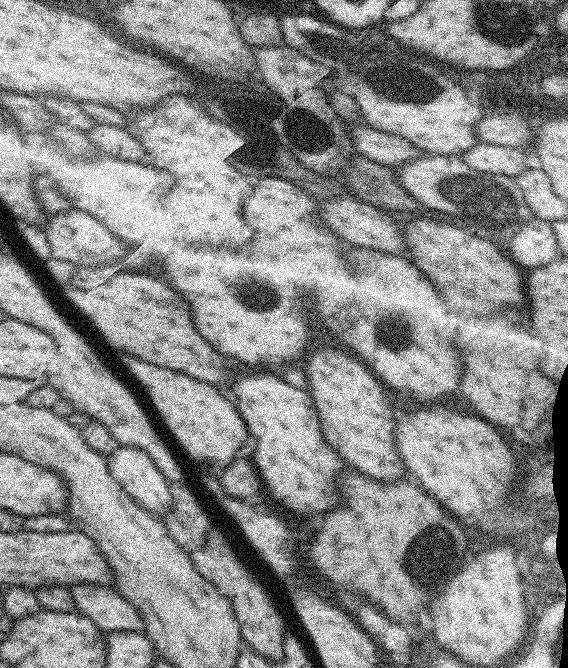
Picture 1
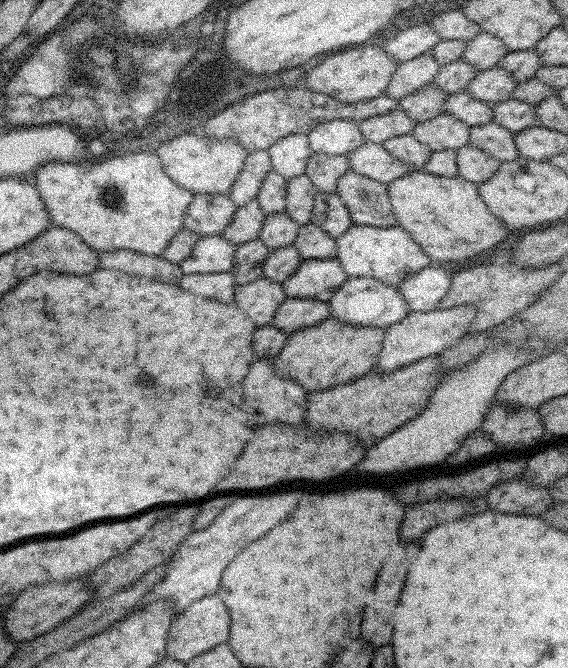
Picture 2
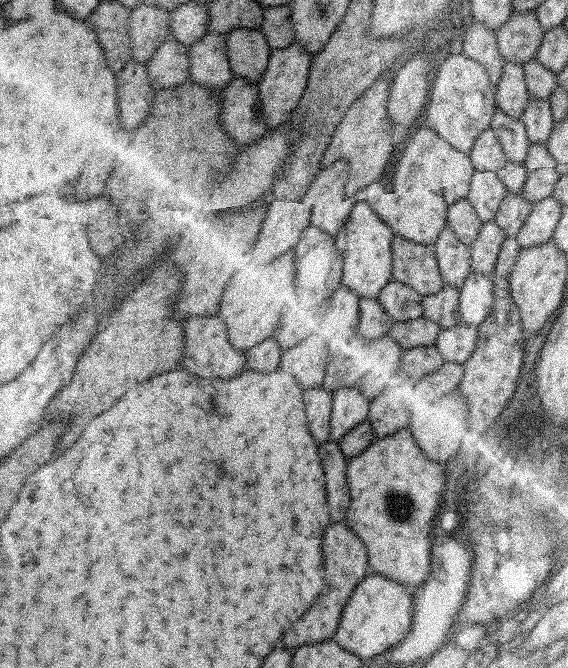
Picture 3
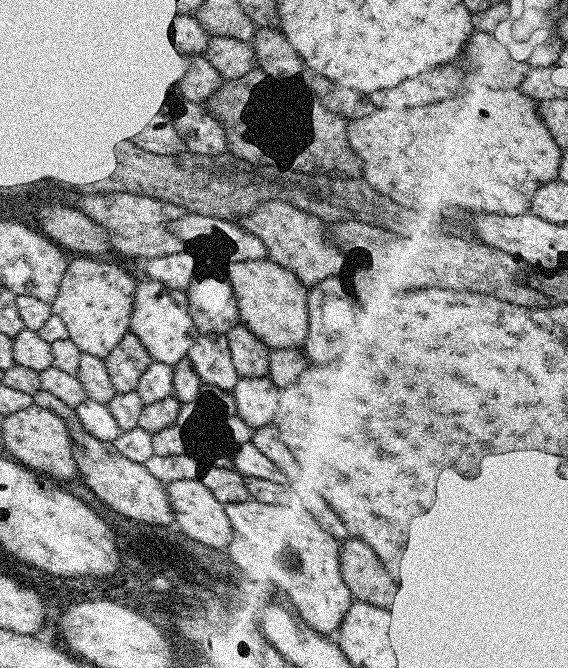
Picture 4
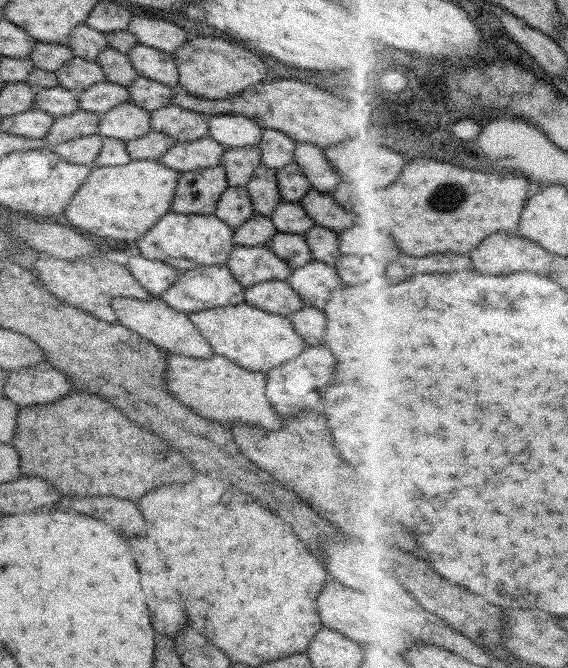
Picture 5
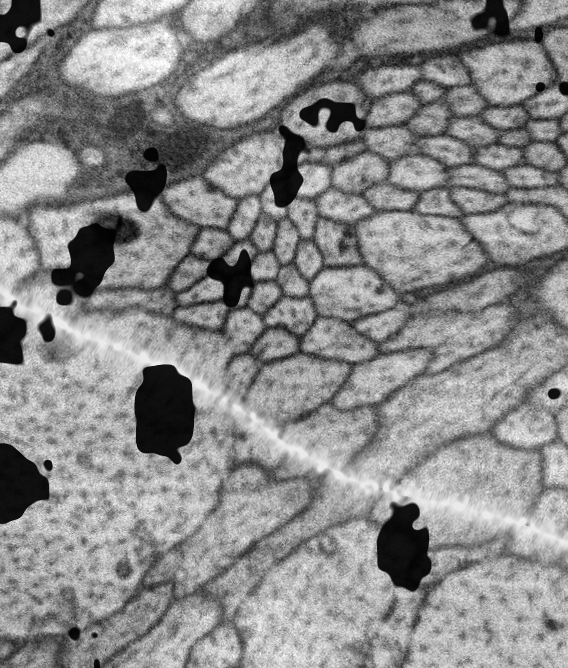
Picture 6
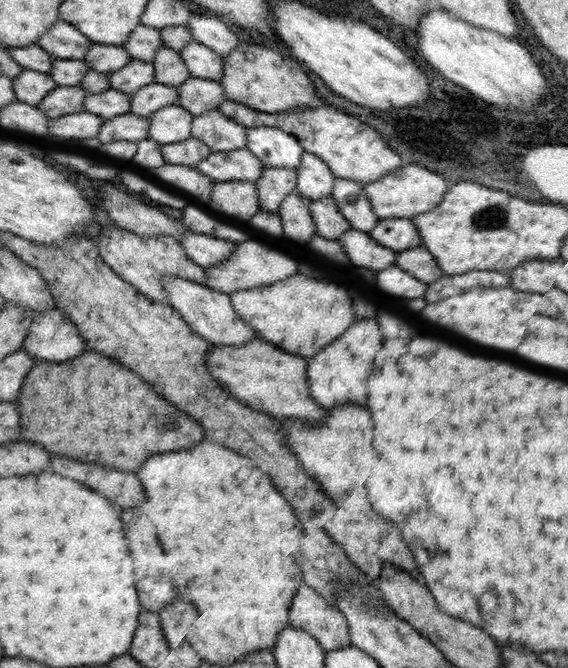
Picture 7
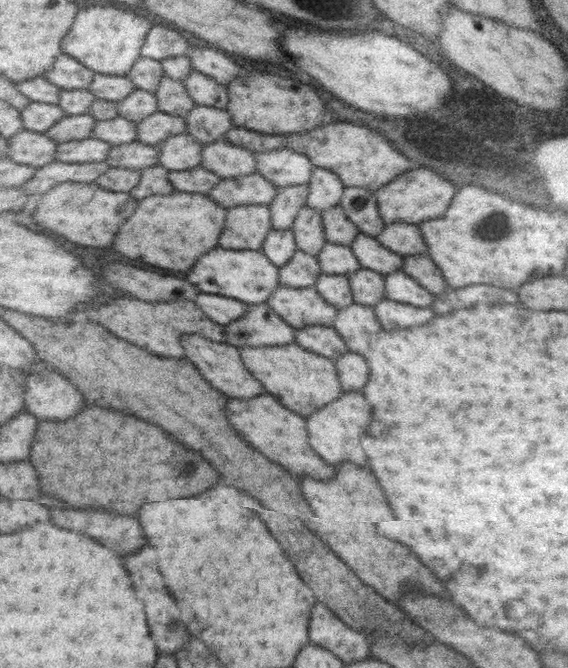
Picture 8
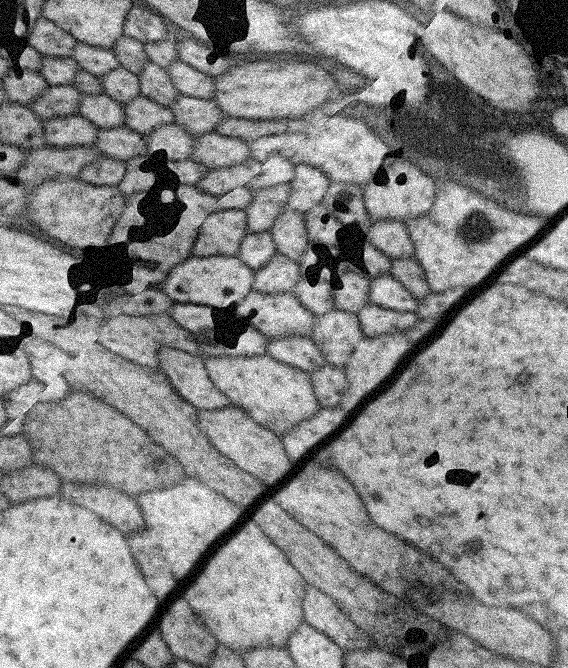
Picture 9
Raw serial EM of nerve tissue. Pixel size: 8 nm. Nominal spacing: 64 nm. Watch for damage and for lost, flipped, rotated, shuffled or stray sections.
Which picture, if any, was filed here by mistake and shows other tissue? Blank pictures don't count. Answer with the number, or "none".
1

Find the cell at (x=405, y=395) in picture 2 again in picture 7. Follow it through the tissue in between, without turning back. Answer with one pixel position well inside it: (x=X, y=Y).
(x=256, y=374)

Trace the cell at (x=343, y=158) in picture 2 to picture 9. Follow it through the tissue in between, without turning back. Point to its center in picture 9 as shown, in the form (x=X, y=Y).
(x=263, y=212)

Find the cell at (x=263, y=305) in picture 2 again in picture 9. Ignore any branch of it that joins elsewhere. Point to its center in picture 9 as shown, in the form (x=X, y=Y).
(x=338, y=335)

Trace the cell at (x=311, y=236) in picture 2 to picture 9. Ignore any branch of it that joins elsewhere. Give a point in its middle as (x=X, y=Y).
(x=279, y=274)

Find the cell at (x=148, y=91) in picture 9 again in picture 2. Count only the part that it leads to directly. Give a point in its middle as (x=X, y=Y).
(x=454, y=77)

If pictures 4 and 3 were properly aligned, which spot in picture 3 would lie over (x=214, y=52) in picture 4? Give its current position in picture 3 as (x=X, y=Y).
(x=181, y=48)

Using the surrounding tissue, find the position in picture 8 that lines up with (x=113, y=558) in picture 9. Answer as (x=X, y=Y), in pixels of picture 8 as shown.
(x=104, y=576)

